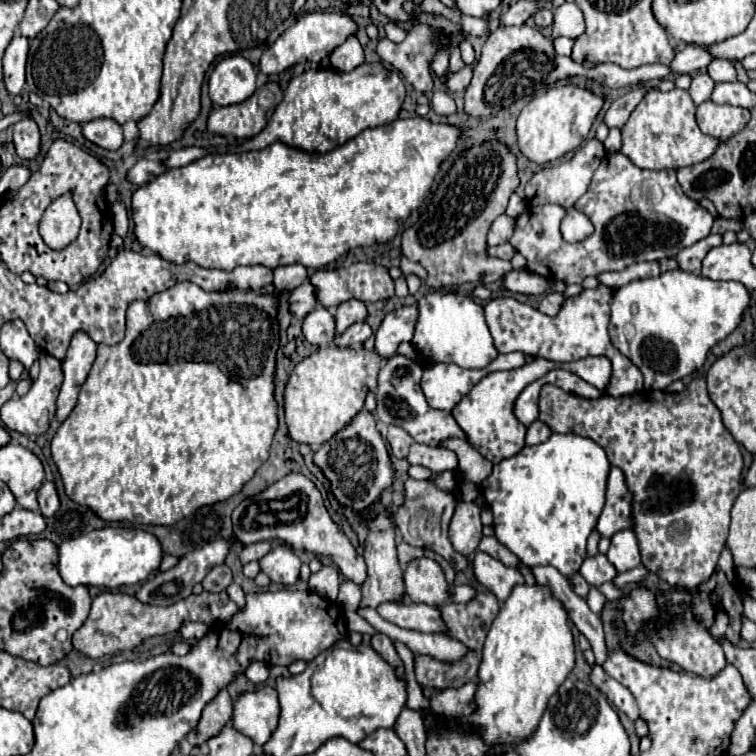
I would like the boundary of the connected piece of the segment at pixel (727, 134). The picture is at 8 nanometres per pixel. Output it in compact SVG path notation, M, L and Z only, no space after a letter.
M712 100L702 102L696 108L696 122L702 134L716 138L720 144L738 134L750 118L750 110L728 104L716 104Z

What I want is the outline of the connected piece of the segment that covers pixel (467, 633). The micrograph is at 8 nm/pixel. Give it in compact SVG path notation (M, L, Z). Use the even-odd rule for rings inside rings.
M488 590L478 592L478 596L468 604L448 602L446 606L442 606L442 620L446 624L444 634L480 654L498 610L498 600Z

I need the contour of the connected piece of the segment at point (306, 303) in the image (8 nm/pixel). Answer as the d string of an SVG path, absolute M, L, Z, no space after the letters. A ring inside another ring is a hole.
M304 282L302 286L298 286L290 294L290 310L298 318L304 318L308 312L312 312L316 308L316 304L318 304L318 300L316 300L316 288L310 282Z

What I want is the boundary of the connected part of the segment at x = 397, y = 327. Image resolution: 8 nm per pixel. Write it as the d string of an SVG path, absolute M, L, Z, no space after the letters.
M402 306L382 320L376 332L376 352L388 360L394 356L400 342L410 342L418 320L418 306Z

